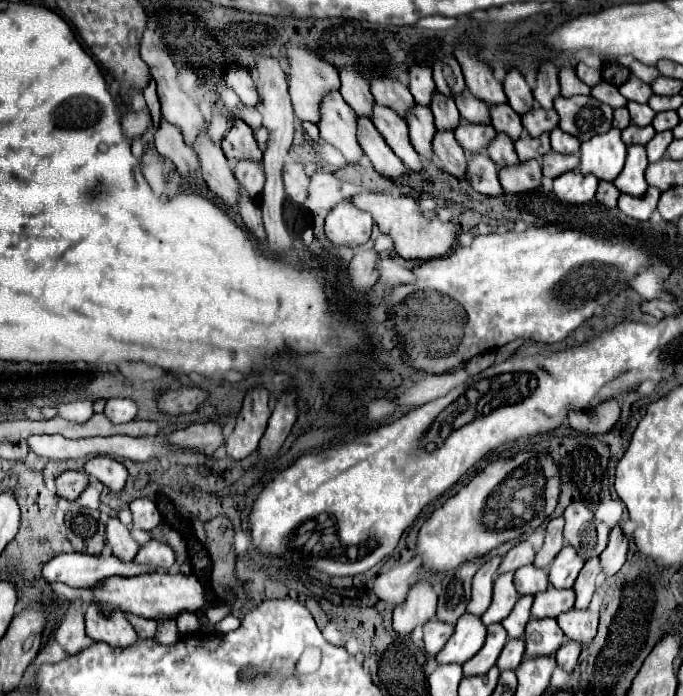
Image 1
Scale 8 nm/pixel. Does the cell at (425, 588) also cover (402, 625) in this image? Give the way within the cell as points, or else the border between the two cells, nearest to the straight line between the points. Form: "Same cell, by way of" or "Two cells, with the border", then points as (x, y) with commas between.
Same cell, by way of (412, 612)

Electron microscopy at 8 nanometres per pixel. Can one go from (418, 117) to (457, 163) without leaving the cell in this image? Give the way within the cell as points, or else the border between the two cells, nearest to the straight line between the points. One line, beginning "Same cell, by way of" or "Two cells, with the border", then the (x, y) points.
Two cells, with the border (435, 160), (432, 143), (435, 134), (438, 131)

